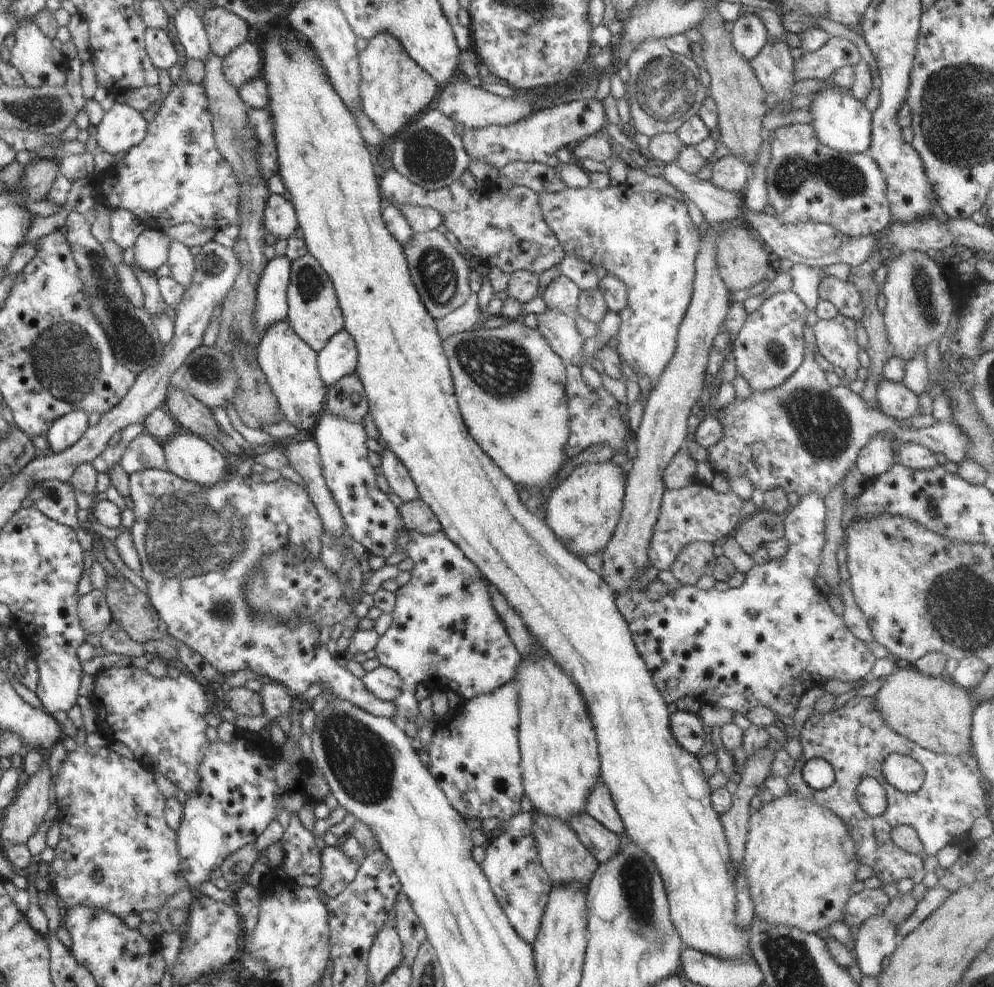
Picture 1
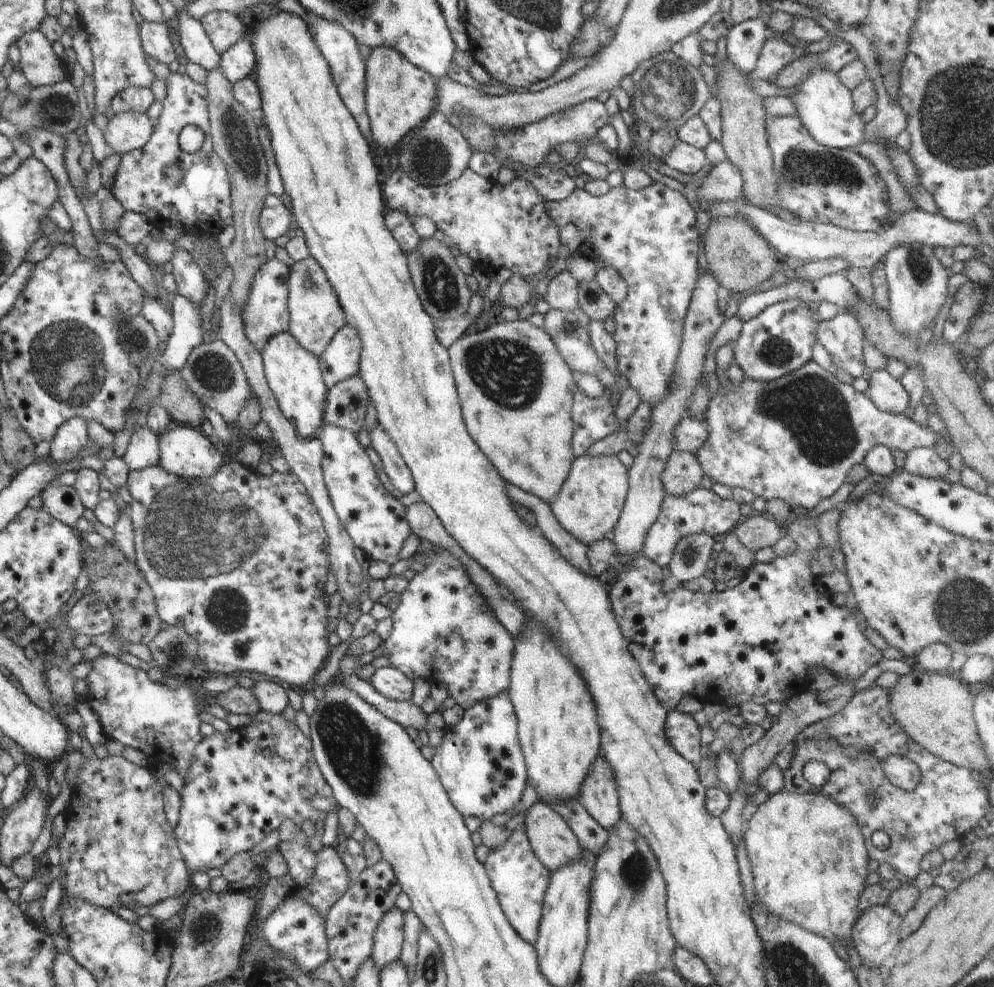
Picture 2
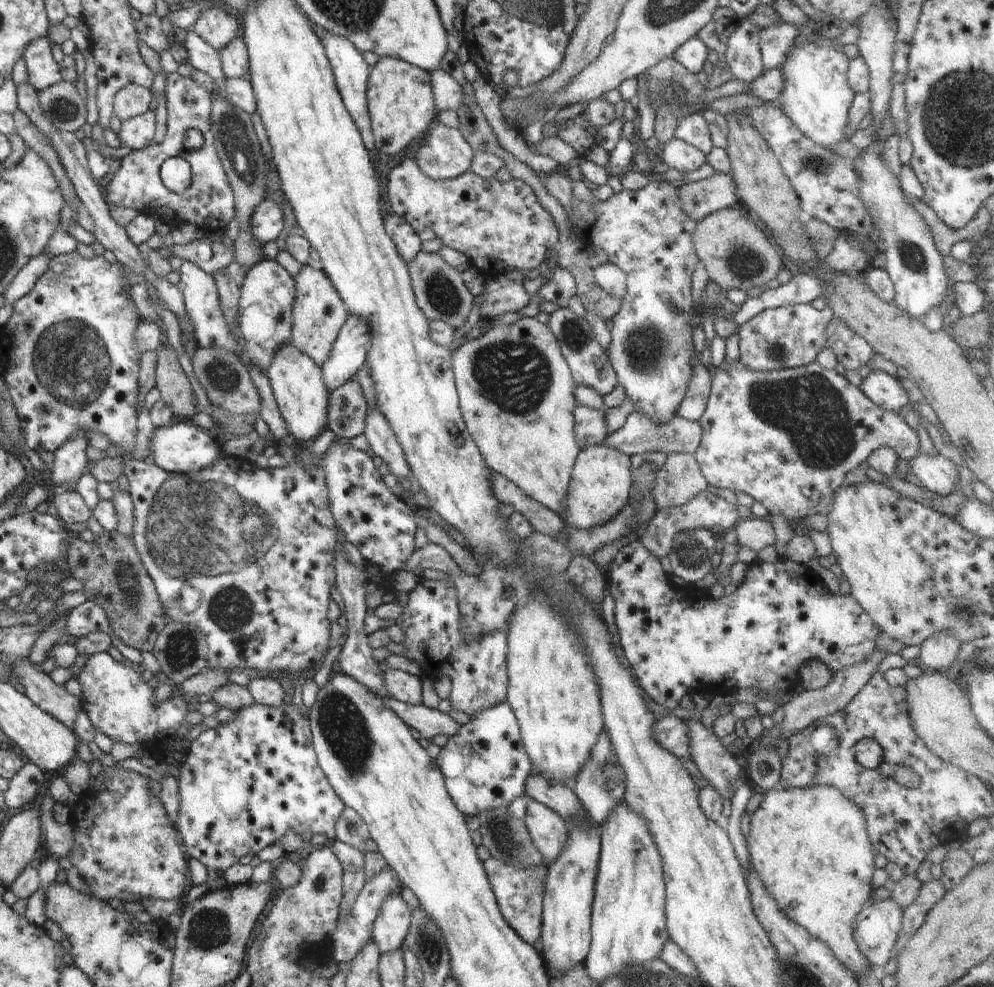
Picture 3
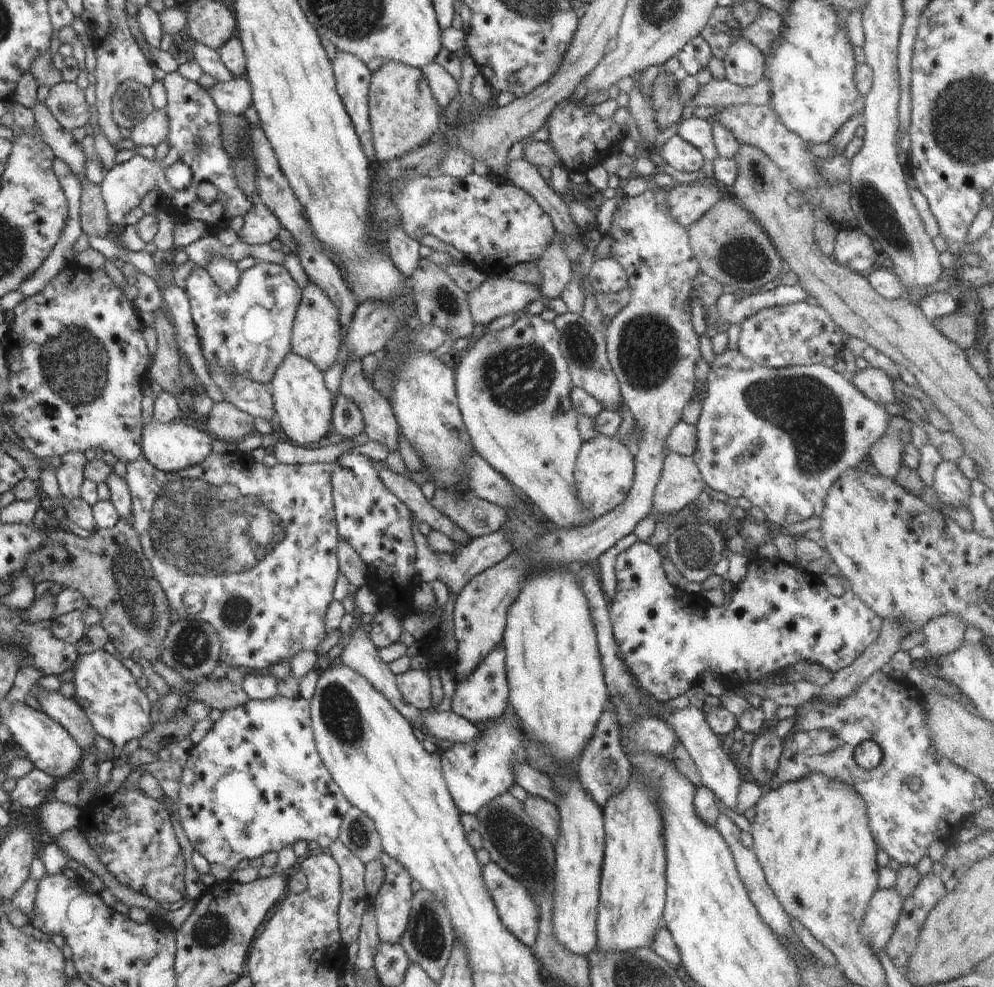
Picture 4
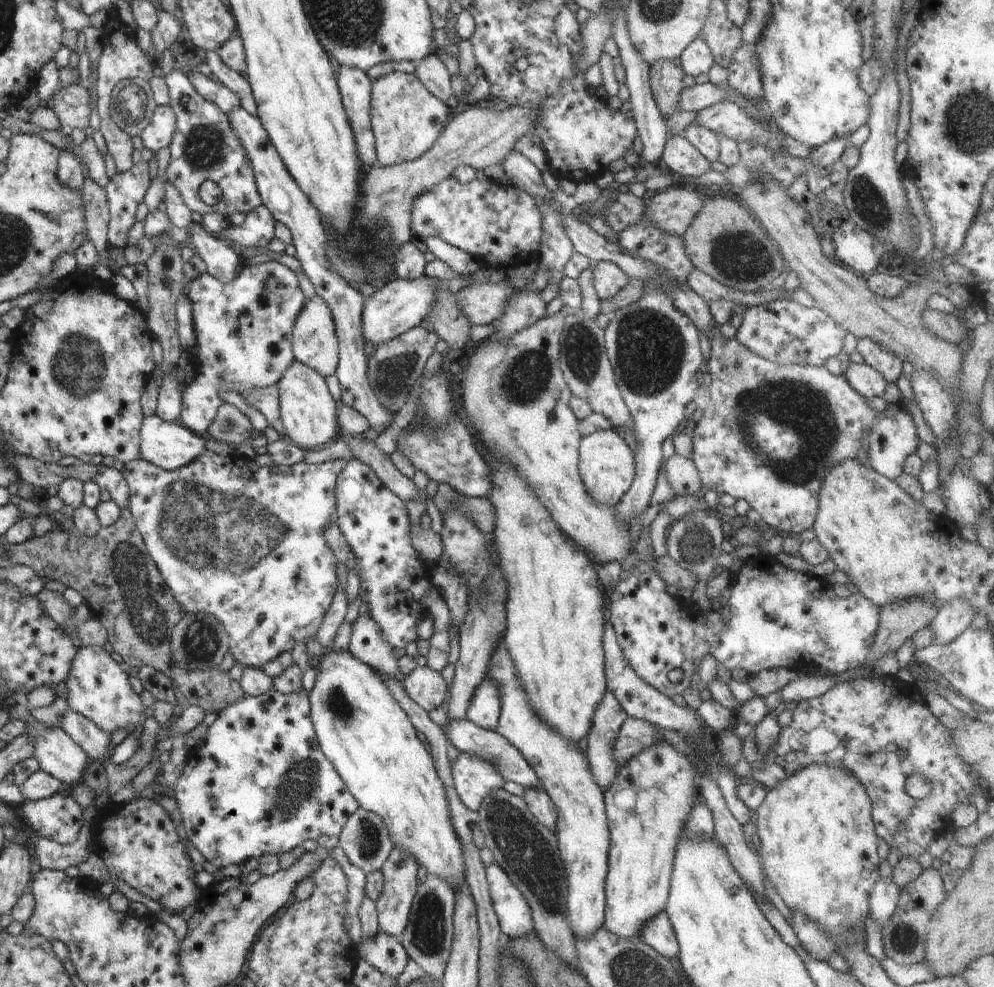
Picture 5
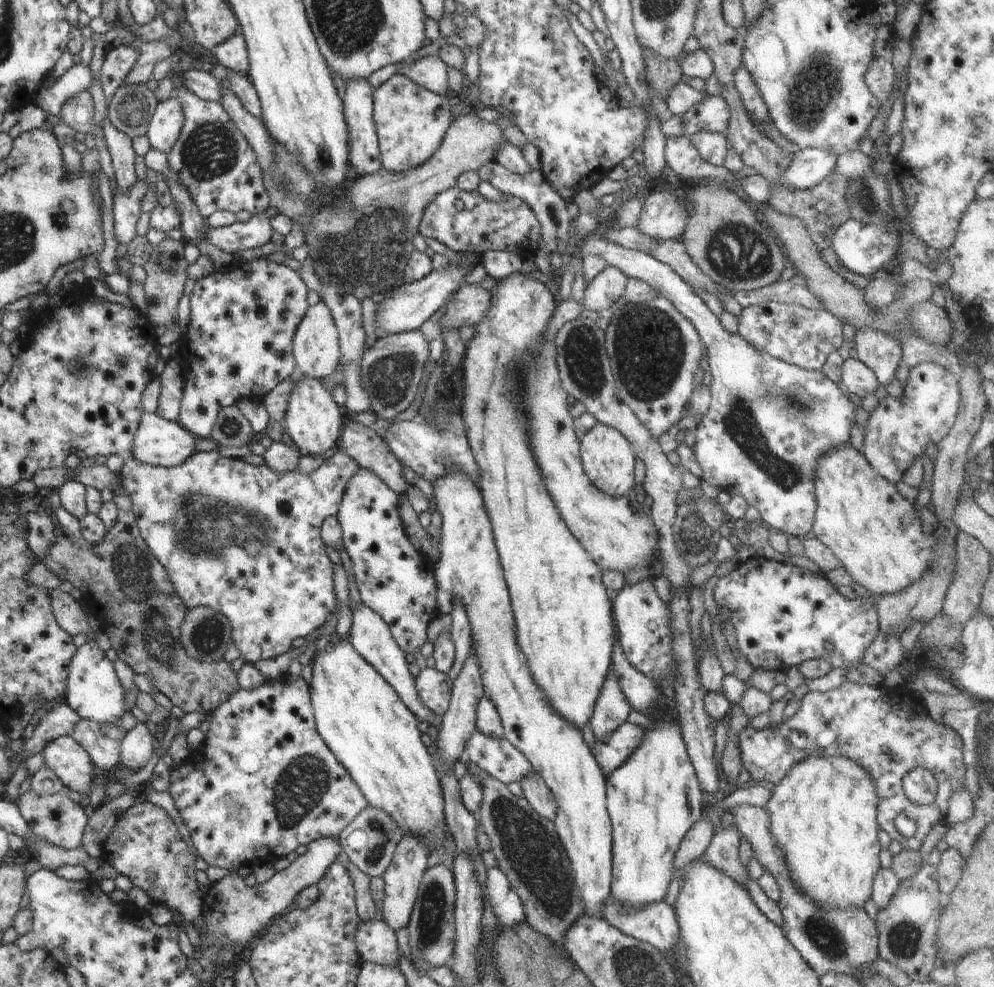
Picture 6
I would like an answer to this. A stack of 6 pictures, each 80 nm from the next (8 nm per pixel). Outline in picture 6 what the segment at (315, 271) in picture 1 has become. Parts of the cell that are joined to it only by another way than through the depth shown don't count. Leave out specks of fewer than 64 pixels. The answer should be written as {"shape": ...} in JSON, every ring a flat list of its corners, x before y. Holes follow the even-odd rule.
{"shape":[[320,301,308,307,293,338,293,355,297,373,304,377,323,379,336,370,341,362,339,334,331,310,326,303]]}

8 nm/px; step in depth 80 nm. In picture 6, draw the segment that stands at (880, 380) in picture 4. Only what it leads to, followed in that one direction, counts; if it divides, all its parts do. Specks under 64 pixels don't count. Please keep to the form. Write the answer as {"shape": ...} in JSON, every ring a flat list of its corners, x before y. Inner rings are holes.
{"shape":[[853,357,843,361,840,385,848,393,853,392,860,397,873,394,880,386,876,374,870,370,870,367]]}

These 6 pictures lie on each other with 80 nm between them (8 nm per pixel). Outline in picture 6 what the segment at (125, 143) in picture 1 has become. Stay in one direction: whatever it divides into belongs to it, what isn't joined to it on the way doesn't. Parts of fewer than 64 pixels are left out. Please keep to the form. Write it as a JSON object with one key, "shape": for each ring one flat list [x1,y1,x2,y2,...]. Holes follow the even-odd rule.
{"shape":[[175,95,156,105,148,130,145,132,152,148,165,155,172,150,182,130,183,116,180,99]]}

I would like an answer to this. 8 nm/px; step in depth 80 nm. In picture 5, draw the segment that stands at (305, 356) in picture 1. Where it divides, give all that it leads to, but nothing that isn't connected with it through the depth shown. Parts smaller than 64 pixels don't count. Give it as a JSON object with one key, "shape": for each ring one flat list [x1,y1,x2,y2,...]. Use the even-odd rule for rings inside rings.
{"shape":[[295,360,276,386,279,388,284,437,306,451,322,449,339,437,339,404,332,398,323,376]]}

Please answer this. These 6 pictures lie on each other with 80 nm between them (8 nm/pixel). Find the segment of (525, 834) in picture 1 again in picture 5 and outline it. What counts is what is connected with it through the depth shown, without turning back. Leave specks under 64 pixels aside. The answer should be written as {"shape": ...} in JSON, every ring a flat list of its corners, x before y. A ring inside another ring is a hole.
{"shape":[[498,863,486,867,489,895,504,937,535,933,530,907]]}

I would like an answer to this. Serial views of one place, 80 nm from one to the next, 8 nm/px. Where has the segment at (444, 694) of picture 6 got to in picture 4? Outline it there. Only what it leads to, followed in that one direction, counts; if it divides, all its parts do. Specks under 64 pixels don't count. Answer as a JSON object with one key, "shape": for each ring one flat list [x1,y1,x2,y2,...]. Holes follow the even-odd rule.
{"shape":[[414,670,402,673,396,677,398,688,402,696,417,709,430,711,432,693,430,693,430,675,426,670]]}

